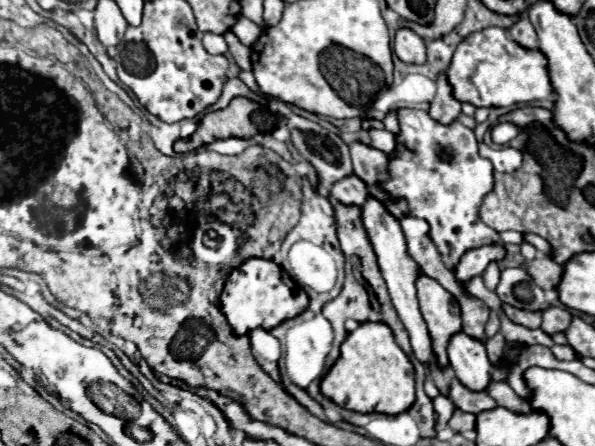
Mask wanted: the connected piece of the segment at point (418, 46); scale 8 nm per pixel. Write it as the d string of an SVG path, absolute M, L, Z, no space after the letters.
M402 27L396 31L394 37L394 53L404 63L424 63L426 61L426 45L420 35L416 35L412 29Z

